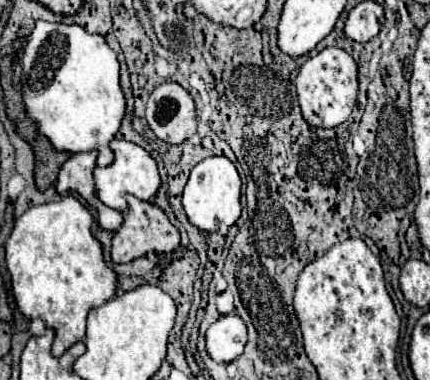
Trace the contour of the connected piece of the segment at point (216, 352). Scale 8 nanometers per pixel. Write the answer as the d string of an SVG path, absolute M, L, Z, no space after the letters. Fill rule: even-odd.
M230 314L218 318L204 334L206 352L218 364L234 362L246 344L246 324L242 318Z

